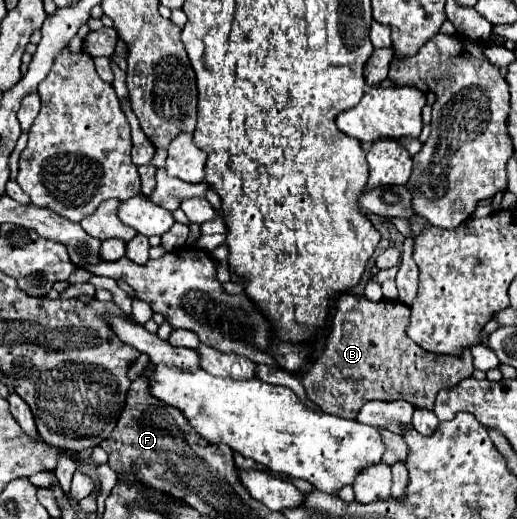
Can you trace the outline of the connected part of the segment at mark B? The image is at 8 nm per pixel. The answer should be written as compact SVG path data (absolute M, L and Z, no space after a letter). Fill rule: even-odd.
M344 293L336 301L336 313L332 317L330 335L326 339L324 351L318 357L316 365L312 365L302 375L302 385L306 389L306 395L312 403L316 403L326 413L356 419L358 411L368 401L408 401L414 409L432 409L436 393L440 389L448 389L458 385L462 379L472 377L474 365L472 365L472 353L464 351L460 357L440 357L434 353L428 353L420 349L410 337L406 337L404 327L408 325L410 309L402 301L390 301L382 299L378 303L368 301L366 297L356 297L350 293Z

